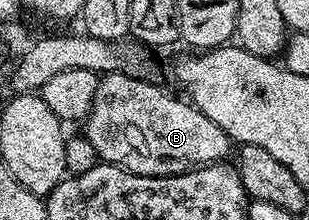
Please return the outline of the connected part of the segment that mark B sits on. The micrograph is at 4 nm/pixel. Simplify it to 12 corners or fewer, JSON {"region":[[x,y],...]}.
{"region":[[122,71],[82,123],[100,161],[180,175],[233,140],[187,98]]}

